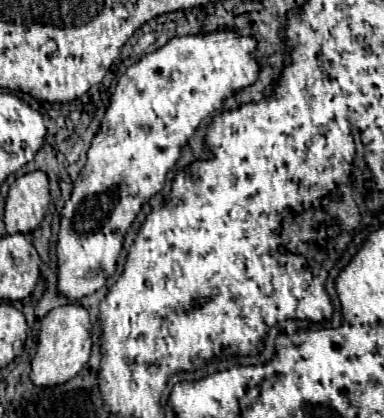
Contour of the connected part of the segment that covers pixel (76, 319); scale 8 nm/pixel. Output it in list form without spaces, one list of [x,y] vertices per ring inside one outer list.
[[[62,305],[52,309],[40,323],[38,347],[32,359],[30,381],[36,387],[52,387],[70,381],[90,357],[90,315],[80,305]]]

